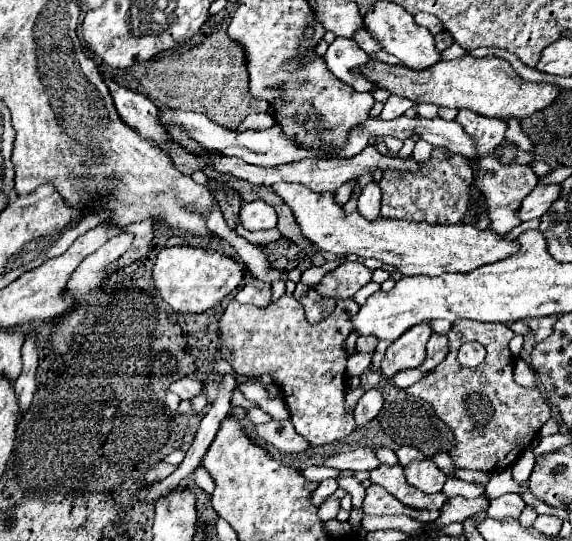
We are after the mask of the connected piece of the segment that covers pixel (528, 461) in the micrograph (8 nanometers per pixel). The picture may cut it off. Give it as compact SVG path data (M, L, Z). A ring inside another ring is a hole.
M525 449L523 455L521 455L521 457L513 463L513 467L511 467L511 471L513 471L513 479L515 479L519 485L527 483L529 475L531 475L531 471L533 471L533 465L535 465L533 451L531 451L531 449Z

